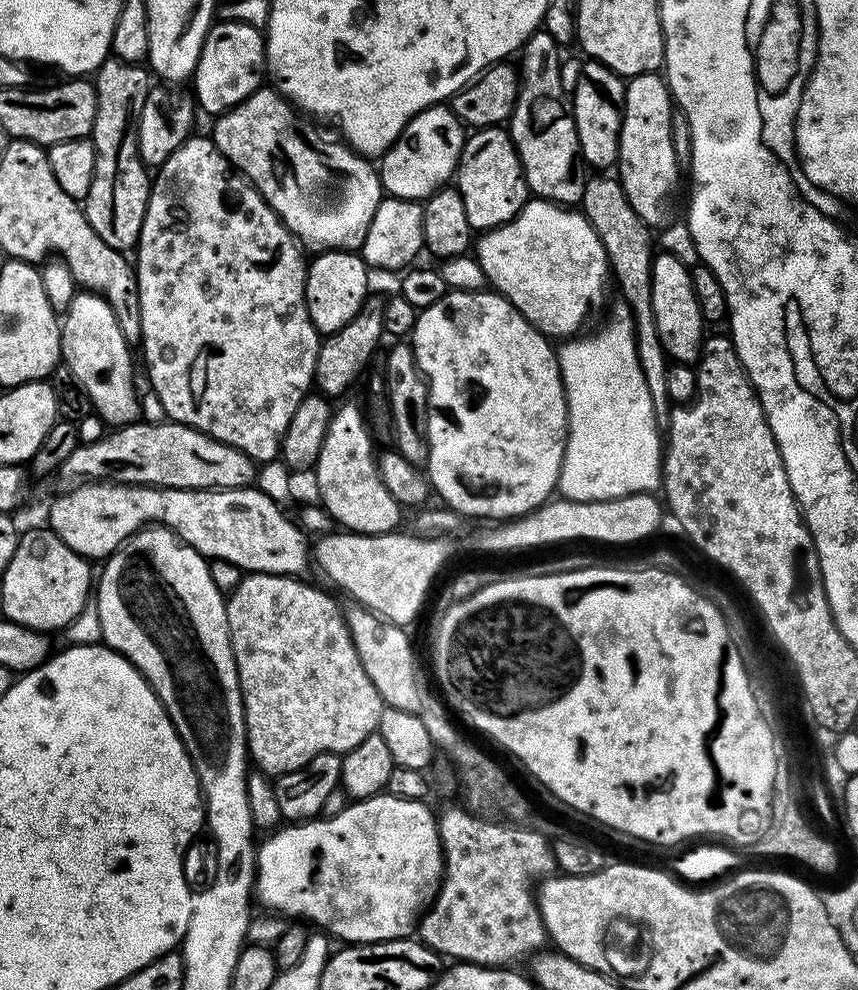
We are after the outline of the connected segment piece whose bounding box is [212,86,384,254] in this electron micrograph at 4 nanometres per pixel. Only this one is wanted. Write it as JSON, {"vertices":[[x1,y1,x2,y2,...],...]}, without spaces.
{"vertices":[[262,86,252,96,233,107,231,111,221,113,220,116,215,119,213,124,215,124,215,126,214,133,212,133,212,139,218,146,220,153,223,154,233,168,240,172,240,174,252,184,271,208,279,214,283,224,293,232,293,235,296,236,301,242,301,245,309,253,319,254,321,252,326,252,327,250,336,249,357,251,361,245,364,244,366,230,369,229,369,224,373,220,374,211,376,211,381,204,384,197,379,171,367,157,361,156,355,149,349,148,347,143,344,143,339,139,336,139,337,141,332,140,331,136,326,134,325,130,322,129,325,127,319,126,311,117,302,115,276,91,275,87,272,86]]}

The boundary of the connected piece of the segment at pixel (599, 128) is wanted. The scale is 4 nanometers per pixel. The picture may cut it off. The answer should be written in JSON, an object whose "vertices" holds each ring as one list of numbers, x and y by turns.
{"vertices":[[588,58,583,61,578,78,578,86,570,93,572,109,570,115,576,121,576,133,580,143,580,155,583,163,588,163,592,170,608,170,620,158,620,131,624,125,624,93,626,91,625,77,619,76,614,70,607,68,602,62]]}

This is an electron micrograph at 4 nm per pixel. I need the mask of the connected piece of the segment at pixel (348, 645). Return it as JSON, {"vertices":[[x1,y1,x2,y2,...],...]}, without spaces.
{"vertices":[[250,572,244,574,240,584,230,592,226,603,228,605,228,631,232,634,233,645,241,653,249,652,252,656,241,655,238,660,240,670,240,687,244,693,244,722,248,725,248,755,262,771,270,774,272,778,280,777,288,772,301,770,307,767,313,758,322,752,334,752,339,754,348,753,366,737,375,733,380,726,380,719,385,710,385,702,381,698,374,682,367,676,365,661,360,661,360,656,356,653,358,647,354,639,353,629,344,621,344,616,340,613,340,608,332,604,332,600,320,588,311,588,308,584,303,584,303,579,294,576,271,576,265,572]]}

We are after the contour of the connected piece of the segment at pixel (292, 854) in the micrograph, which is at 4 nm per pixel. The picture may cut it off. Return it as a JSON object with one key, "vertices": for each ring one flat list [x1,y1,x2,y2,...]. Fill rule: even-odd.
{"vertices":[[381,792,371,799,352,802,337,816,305,819,297,828,280,828,269,840,260,840,256,852,255,895,272,914,315,919,315,927,329,930,344,942,378,944,399,940,417,927,416,915,435,901,444,879,444,851,438,821,423,799]]}

